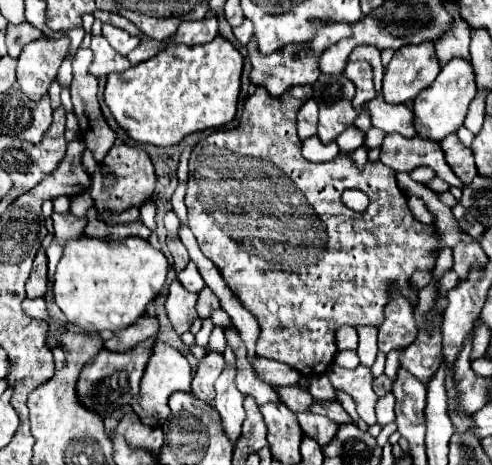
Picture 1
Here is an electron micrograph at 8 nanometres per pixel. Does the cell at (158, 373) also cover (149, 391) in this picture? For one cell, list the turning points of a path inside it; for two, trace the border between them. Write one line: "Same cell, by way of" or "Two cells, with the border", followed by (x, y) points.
Same cell, by way of (154, 382)

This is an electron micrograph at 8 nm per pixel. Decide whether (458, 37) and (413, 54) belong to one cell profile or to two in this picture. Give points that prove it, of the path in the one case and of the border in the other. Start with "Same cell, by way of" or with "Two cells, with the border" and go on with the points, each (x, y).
Two cells, with the border (434, 42), (436, 55), (441, 67)

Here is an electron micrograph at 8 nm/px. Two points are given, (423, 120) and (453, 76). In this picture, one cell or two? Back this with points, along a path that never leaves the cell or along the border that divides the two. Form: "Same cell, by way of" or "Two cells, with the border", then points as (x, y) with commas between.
Same cell, by way of (423, 117)

